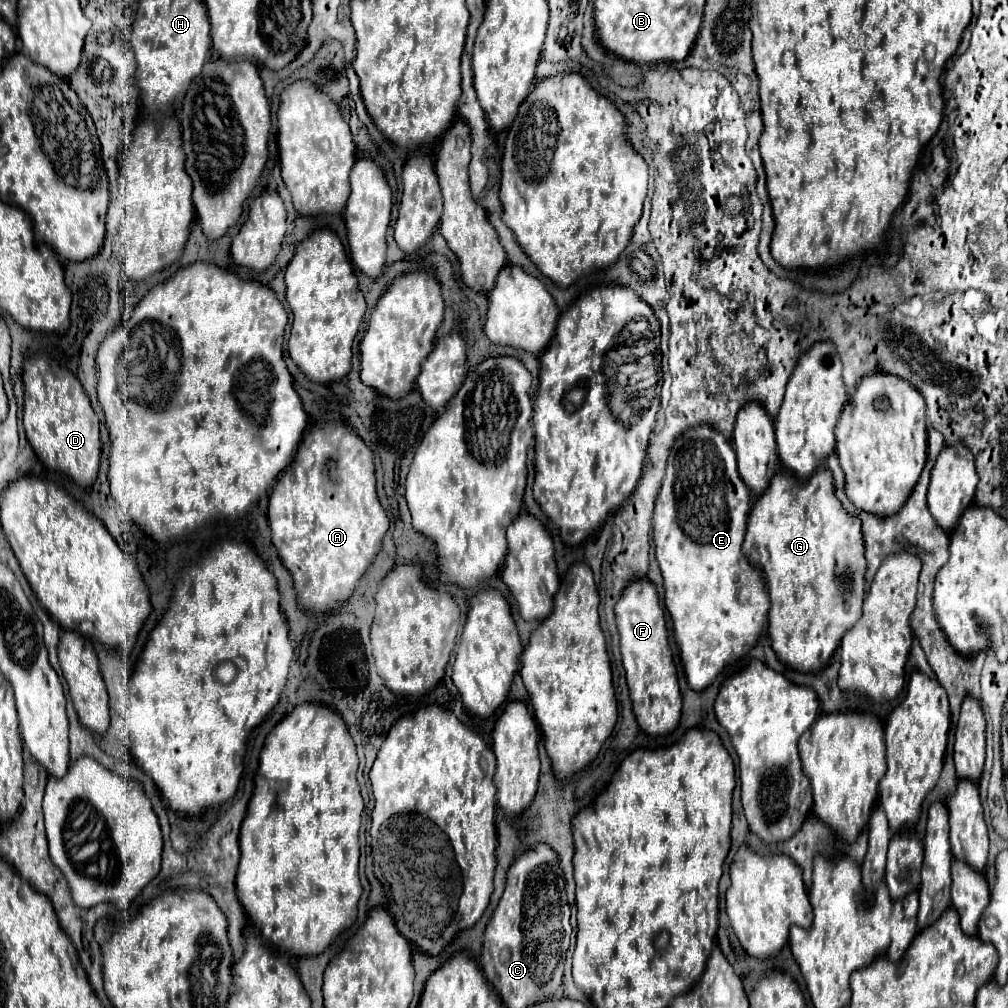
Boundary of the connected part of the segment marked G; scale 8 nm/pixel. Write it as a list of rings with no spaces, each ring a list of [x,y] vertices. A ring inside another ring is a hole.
[[[818,469],[810,481],[798,481],[790,471],[776,473],[768,489],[752,505],[742,549],[750,563],[760,567],[766,575],[766,589],[770,595],[768,635],[778,659],[798,671],[818,671],[826,667],[842,635],[862,615],[862,601],[866,595],[862,523],[858,517],[844,513],[836,497],[832,473],[828,469]]]

